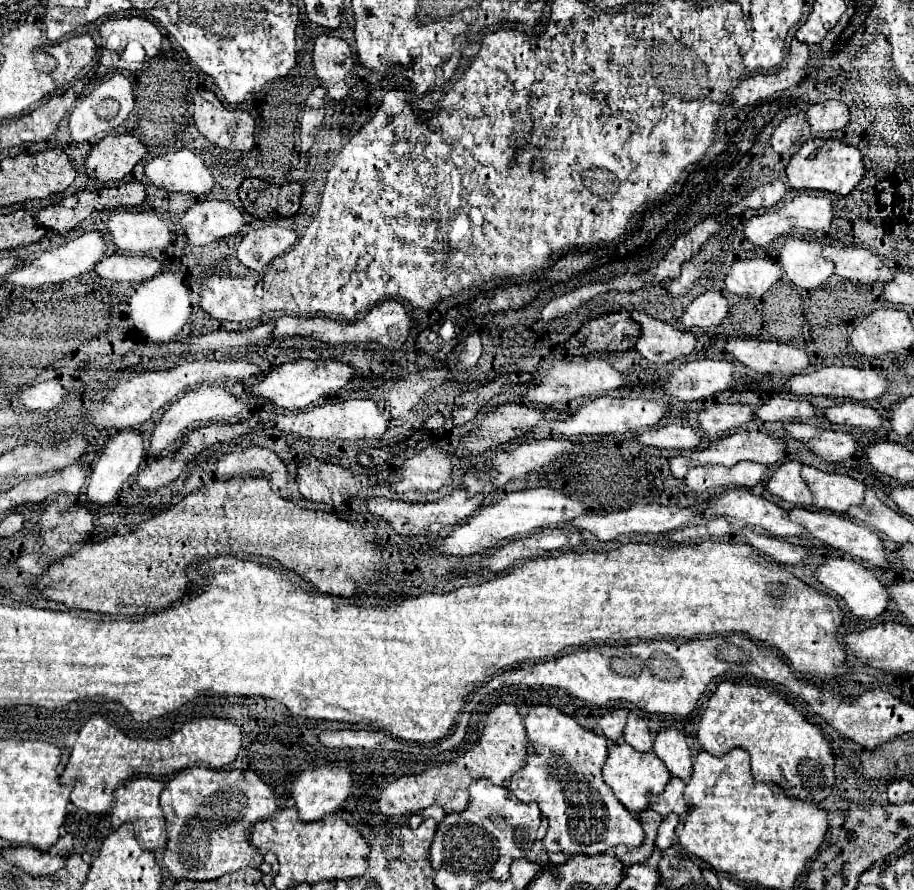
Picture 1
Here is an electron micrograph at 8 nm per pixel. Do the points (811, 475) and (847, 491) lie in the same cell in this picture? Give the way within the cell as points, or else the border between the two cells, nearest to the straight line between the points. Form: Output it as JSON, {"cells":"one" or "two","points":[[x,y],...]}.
{"cells":"one","points":[[830,479]]}

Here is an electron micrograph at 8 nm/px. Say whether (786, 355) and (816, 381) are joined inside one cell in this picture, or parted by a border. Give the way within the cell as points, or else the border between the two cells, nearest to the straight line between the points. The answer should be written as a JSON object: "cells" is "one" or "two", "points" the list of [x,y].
{"cells":"two","points":[[786,377],[790,377],[801,373],[807,373],[811,369]]}

